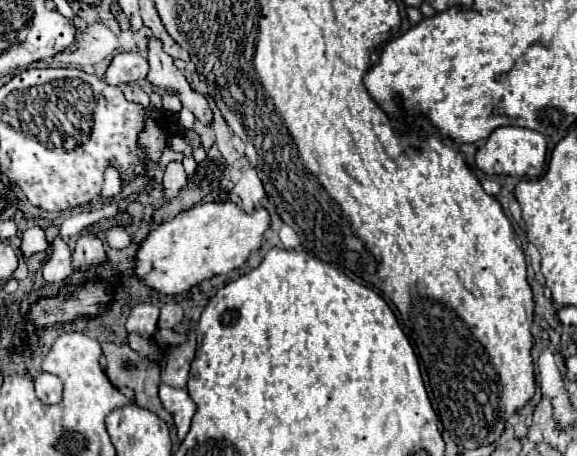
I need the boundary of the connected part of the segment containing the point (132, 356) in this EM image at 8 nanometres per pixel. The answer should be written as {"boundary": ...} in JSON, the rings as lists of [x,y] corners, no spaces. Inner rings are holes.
{"boundary":[[[110,342],[102,344],[102,352],[108,360],[108,378],[116,388],[128,386],[136,392],[136,404],[140,408],[146,408],[150,412],[154,412],[160,420],[164,420],[170,428],[174,426],[172,416],[162,408],[160,398],[158,398],[158,384],[160,384],[160,368],[156,366],[156,362],[142,358],[140,354],[136,354],[128,344],[116,346]],[[132,360],[134,362],[134,370],[124,370],[124,364]]]}

